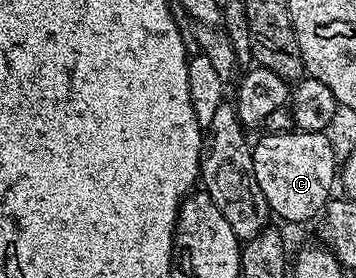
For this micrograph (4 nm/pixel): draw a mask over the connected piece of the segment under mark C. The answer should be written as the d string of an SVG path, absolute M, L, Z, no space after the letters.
M267 132L251 149L253 171L261 193L265 196L270 211L299 224L302 220L314 221L332 199L331 187L337 184L337 160L335 148L327 132Z

